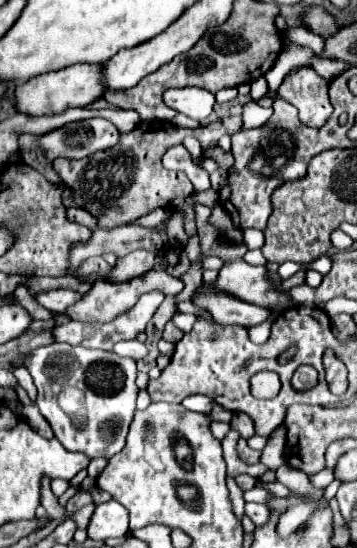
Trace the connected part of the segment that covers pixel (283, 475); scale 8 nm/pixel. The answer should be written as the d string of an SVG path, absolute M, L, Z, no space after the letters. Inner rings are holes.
M284 464L284 466L280 466L280 468L276 470L276 480L282 482L282 484L286 484L286 486L292 490L290 494L304 494L304 496L308 496L306 502L314 502L314 500L318 500L318 498L324 494L324 490L316 490L316 488L308 482L308 476L306 476L304 472L294 470L294 468L290 468L288 464Z

